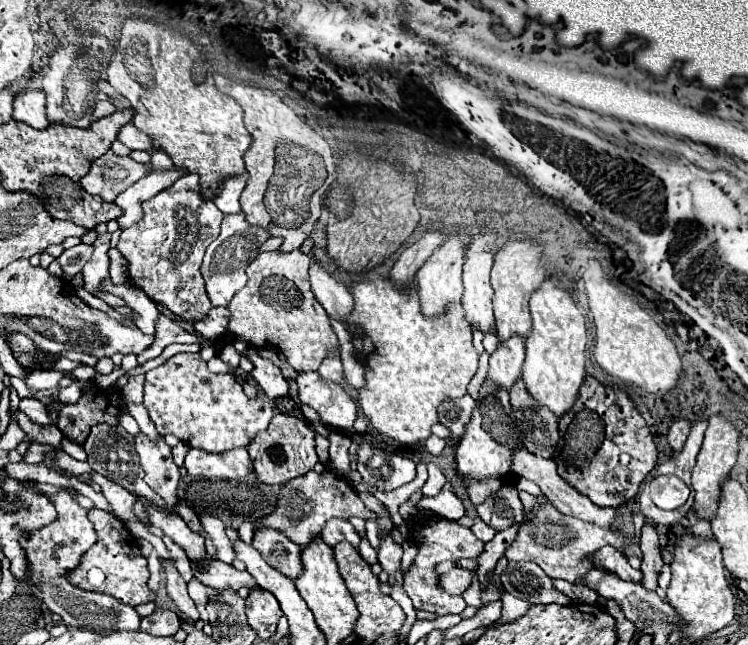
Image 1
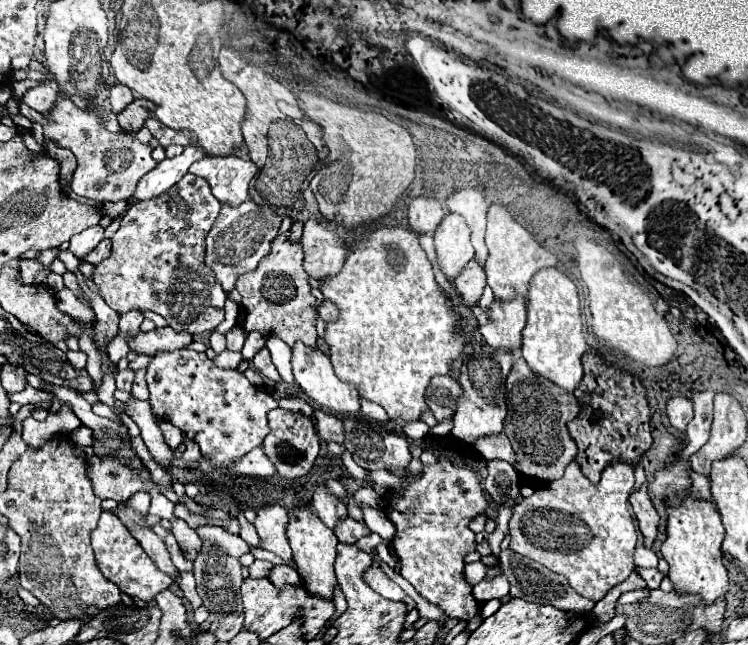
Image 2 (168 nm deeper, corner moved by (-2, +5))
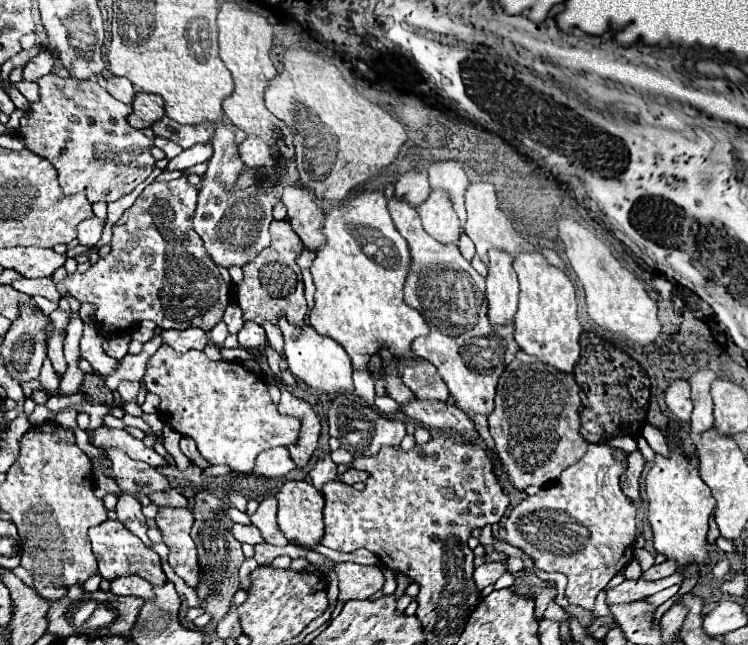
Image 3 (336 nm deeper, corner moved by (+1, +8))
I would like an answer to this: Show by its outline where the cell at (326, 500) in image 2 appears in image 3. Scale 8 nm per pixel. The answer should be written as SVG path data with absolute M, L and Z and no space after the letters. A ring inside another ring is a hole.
M319 454L319 456L317 456L317 464L315 464L315 468L309 472L309 476L311 476L313 486L315 486L317 490L321 490L321 486L323 486L325 482L331 482L331 480L337 478L337 464L331 460L329 454Z

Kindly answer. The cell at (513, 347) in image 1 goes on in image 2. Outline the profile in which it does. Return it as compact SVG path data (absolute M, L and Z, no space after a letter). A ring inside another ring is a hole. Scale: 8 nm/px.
M516 297L512 301L494 301L490 307L492 323L480 327L492 351L516 353L522 345L522 329L526 325L526 303Z

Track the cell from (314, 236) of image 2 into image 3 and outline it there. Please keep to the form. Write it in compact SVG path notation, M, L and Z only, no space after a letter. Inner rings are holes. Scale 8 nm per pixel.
M285 186L281 202L287 208L293 230L311 250L317 250L321 246L323 208L313 200L313 194L303 186Z

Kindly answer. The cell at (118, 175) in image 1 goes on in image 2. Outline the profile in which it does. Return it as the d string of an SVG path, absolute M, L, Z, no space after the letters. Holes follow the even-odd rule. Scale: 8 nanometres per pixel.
M60 93L56 105L48 113L50 123L44 125L44 137L56 139L62 147L70 149L76 155L78 167L74 171L70 189L78 197L96 201L130 199L138 179L156 167L156 161L150 155L152 147L142 145L132 135L114 135L104 131L101 126L102 117L106 117L106 111L102 107L78 109L68 97L64 97L64 93Z

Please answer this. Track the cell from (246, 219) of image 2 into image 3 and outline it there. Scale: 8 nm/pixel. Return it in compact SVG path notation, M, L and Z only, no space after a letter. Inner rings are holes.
M223 118L215 122L213 156L207 162L207 170L197 186L197 208L193 216L193 228L201 236L207 252L217 266L243 266L249 258L255 258L265 246L269 246L269 222L273 220L273 202L261 186L251 186L239 190L235 186L239 174L243 172L243 162L239 158L239 146L235 142L235 126L231 120Z

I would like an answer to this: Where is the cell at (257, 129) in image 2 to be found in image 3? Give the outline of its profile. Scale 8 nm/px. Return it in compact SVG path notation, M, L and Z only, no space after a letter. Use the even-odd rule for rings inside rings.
M223 2L217 14L219 28L219 56L233 76L233 92L223 100L225 116L241 130L247 132L247 140L239 144L241 160L247 168L269 168L273 166L273 154L269 142L275 142L279 120L267 110L263 92L269 80L277 74L273 62L269 60L269 50L273 44L271 24L257 12L251 12L237 2Z

